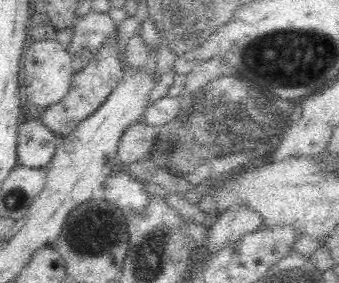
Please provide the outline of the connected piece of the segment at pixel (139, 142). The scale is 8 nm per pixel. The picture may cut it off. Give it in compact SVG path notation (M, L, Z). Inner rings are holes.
M137 121L125 128L117 146L117 160L129 166L133 162L145 162L153 150L156 126Z

